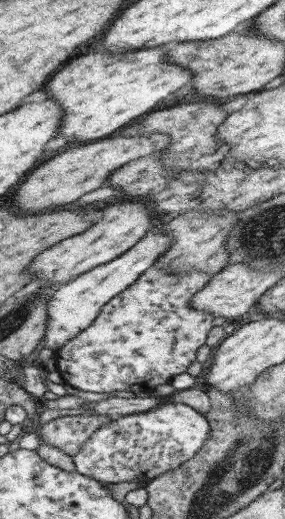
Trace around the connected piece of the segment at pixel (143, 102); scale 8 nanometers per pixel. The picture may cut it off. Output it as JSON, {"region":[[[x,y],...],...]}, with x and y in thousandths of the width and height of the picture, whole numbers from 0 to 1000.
{"region":[[[558,87],[442,102],[323,102],[246,118],[218,137],[189,141],[154,175],[228,218],[200,262],[274,277],[379,266],[526,218],[596,179],[667,160],[677,141],[663,133],[586,118],[589,91],[600,89]]]}

